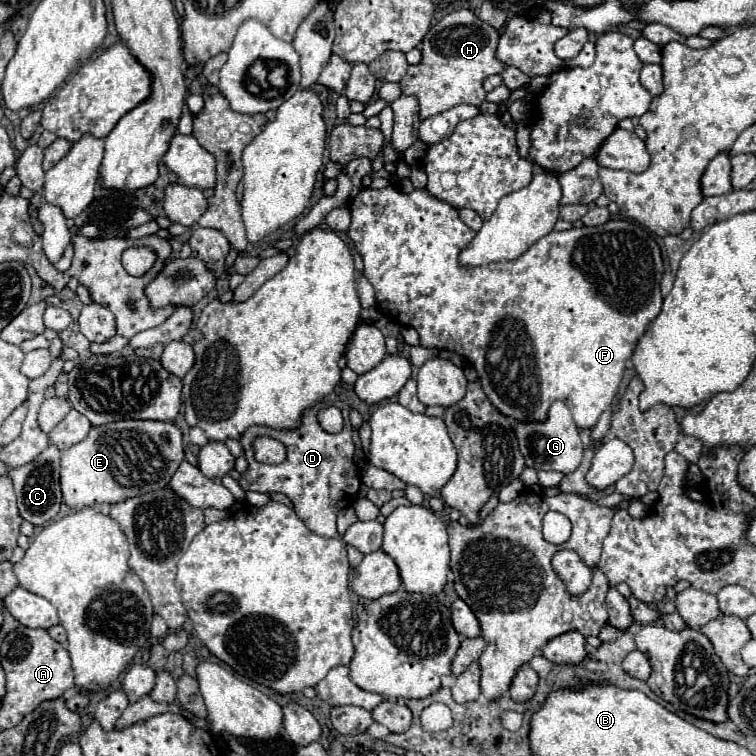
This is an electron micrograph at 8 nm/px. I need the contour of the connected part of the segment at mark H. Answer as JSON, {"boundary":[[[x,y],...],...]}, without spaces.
{"boundary":[[[459,8],[443,16],[423,38],[423,60],[417,66],[409,66],[405,78],[399,82],[403,94],[419,98],[421,120],[431,118],[457,104],[481,106],[485,102],[483,80],[491,74],[501,74],[507,66],[499,62],[495,50],[499,44],[499,30],[487,26],[479,16],[467,8]]]}

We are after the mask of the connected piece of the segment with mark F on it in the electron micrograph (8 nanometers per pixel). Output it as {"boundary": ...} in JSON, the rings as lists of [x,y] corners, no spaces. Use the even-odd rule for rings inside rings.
{"boundary":[[[387,186],[385,190],[365,188],[353,198],[349,210],[351,210],[351,226],[349,226],[347,234],[363,258],[363,264],[365,264],[363,274],[375,288],[379,308],[385,314],[393,316],[399,324],[415,328],[421,338],[421,346],[457,352],[457,354],[465,356],[475,366],[481,386],[483,386],[483,392],[489,396],[489,400],[495,404],[495,408],[501,414],[505,414],[513,420],[545,420],[551,402],[565,400],[567,406],[571,408],[575,424],[579,428],[593,428],[595,422],[599,420],[599,416],[611,408],[617,388],[621,384],[623,372],[625,372],[625,362],[631,358],[635,344],[645,334],[647,326],[657,318],[657,314],[661,310],[661,302],[663,302],[661,288],[659,288],[661,276],[663,276],[663,258],[661,258],[661,250],[659,250],[657,242],[649,236],[651,232],[647,228],[643,228],[641,224],[631,222],[631,220],[609,220],[609,222],[605,222],[601,226],[593,226],[593,228],[581,226],[581,228],[571,228],[567,232],[549,232],[539,242],[535,242],[521,258],[513,260],[513,266],[511,266],[511,260],[509,262],[503,260],[503,262],[493,262],[487,266],[465,268],[459,264],[459,254],[471,244],[471,240],[475,238],[475,232],[459,218],[459,212],[455,208],[431,198],[427,194],[427,190],[419,188],[419,190],[413,190],[411,194],[403,194],[393,186]],[[519,296],[527,296],[527,308],[525,308],[527,316],[519,312]]]}

